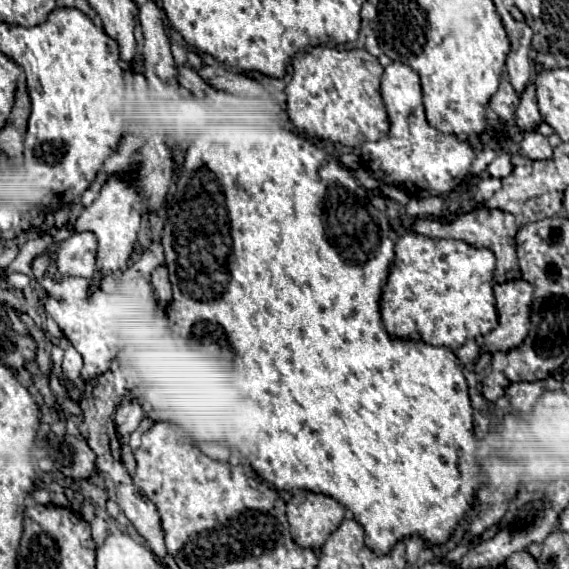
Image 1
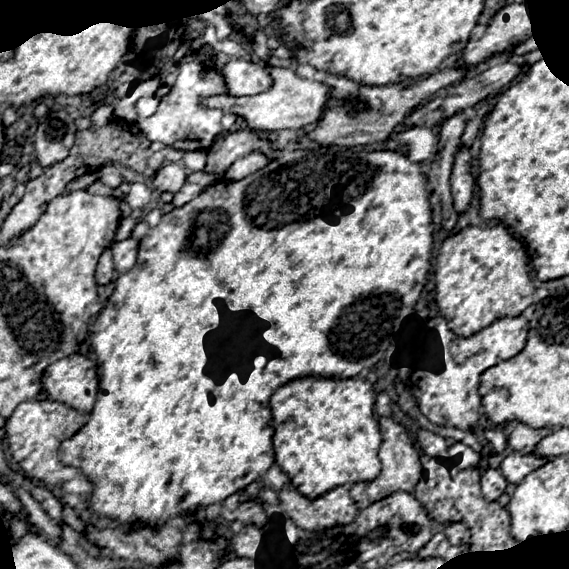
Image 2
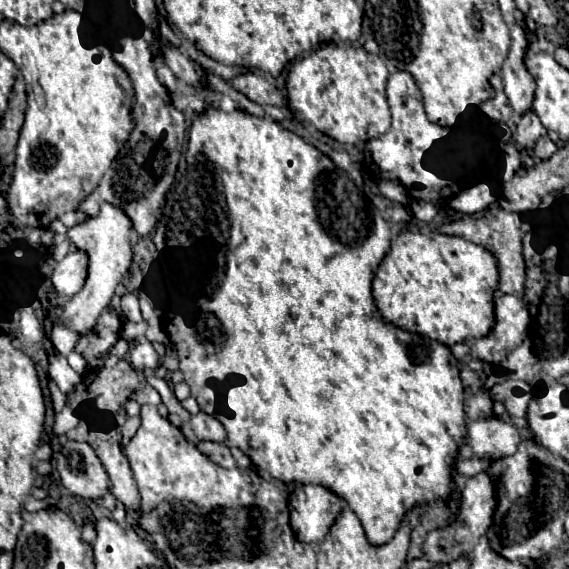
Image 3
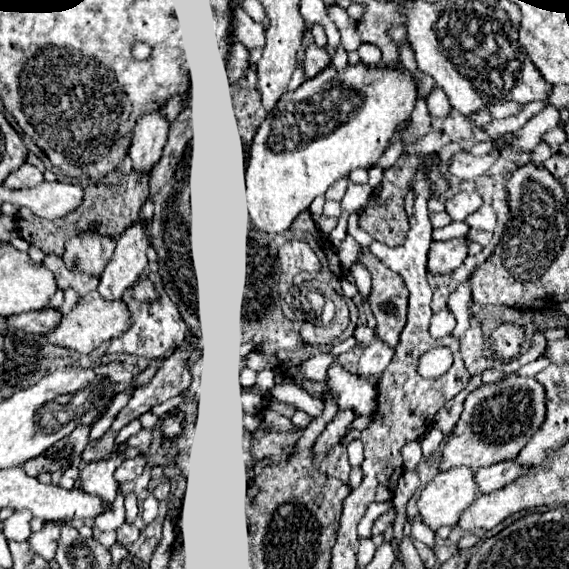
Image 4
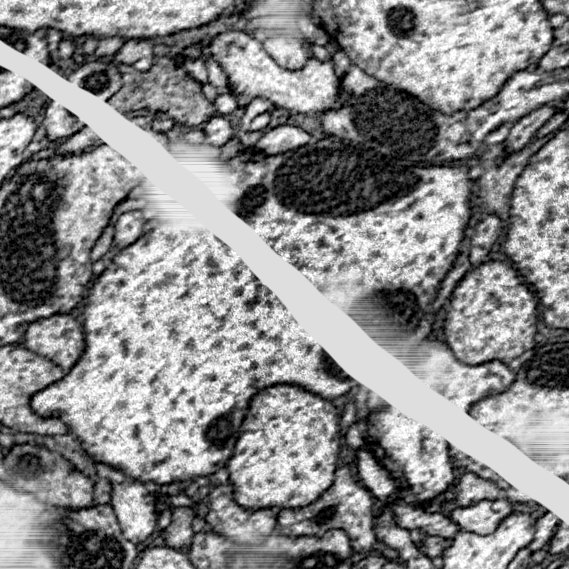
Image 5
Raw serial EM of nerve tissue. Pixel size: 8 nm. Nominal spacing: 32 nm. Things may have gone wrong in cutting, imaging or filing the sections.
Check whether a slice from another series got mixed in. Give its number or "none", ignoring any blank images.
4

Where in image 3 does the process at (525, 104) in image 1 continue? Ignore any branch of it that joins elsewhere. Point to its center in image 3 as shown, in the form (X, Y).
(529, 129)

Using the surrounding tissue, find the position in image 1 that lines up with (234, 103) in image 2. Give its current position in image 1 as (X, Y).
(96, 278)

